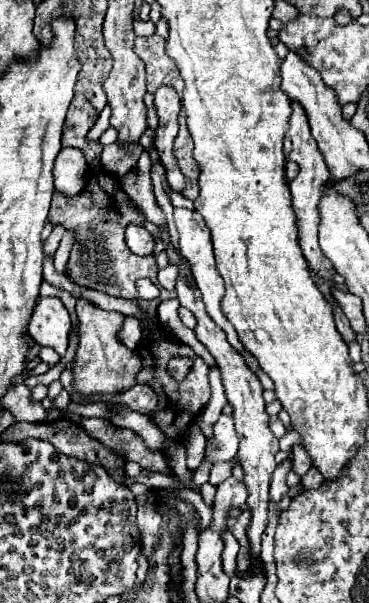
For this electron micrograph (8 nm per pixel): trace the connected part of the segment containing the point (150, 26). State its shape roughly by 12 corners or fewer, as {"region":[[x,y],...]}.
{"region":[[134,20],[133,30],[137,36],[151,36],[155,24],[148,20]]}

